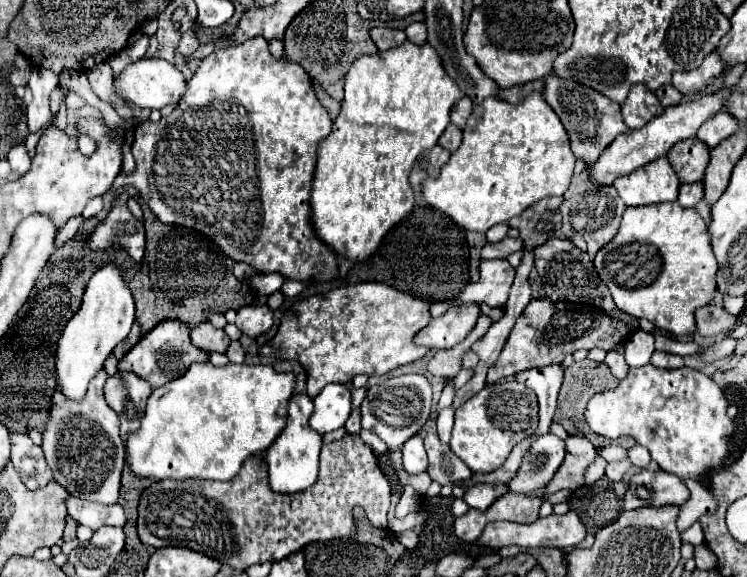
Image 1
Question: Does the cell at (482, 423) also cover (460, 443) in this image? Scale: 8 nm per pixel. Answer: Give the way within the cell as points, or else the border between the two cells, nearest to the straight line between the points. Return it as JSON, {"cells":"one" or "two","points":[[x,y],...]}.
{"cells":"one","points":[[458,427]]}

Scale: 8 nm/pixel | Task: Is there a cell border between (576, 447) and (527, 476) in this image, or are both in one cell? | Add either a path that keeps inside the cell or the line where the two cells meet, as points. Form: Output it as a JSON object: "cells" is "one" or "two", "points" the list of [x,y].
{"cells":"two","points":[[545,489],[545,486],[549,485],[549,482],[553,479],[553,476],[557,473],[559,466],[561,466],[563,460],[565,459],[566,441]]}

